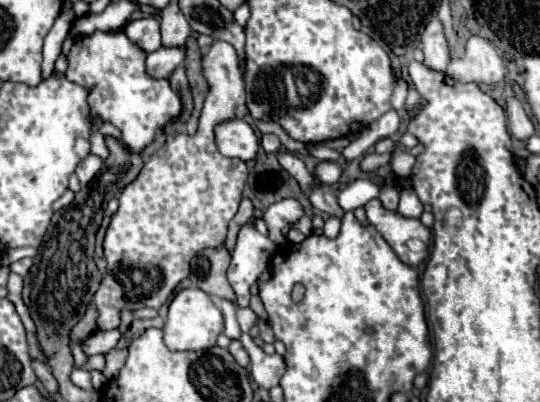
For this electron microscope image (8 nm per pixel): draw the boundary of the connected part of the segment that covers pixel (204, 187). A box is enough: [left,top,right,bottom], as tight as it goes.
[94,41,248,331]

